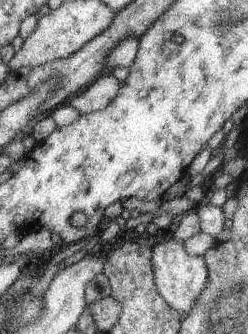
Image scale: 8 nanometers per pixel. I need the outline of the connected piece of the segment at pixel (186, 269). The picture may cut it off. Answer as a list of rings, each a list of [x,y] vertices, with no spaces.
[[[172,237],[153,247],[152,262],[159,293],[183,315],[189,314],[209,283],[209,268],[205,257],[193,256],[186,249],[183,240]]]

